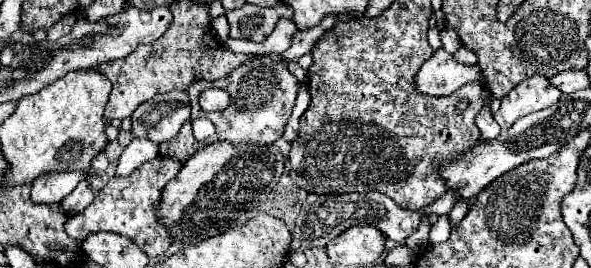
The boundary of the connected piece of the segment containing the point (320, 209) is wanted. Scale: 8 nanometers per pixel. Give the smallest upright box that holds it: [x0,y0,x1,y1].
[290,189,460,251]

